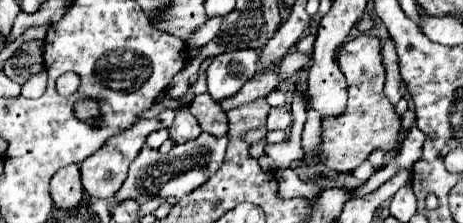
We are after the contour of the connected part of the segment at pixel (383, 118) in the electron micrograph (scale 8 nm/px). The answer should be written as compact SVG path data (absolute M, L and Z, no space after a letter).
M362 33L342 45L337 61L348 81L348 105L344 115L322 118L322 163L334 171L354 171L374 149L382 149L388 157L394 157L402 141L402 119L382 91L384 66L381 42L374 35Z

